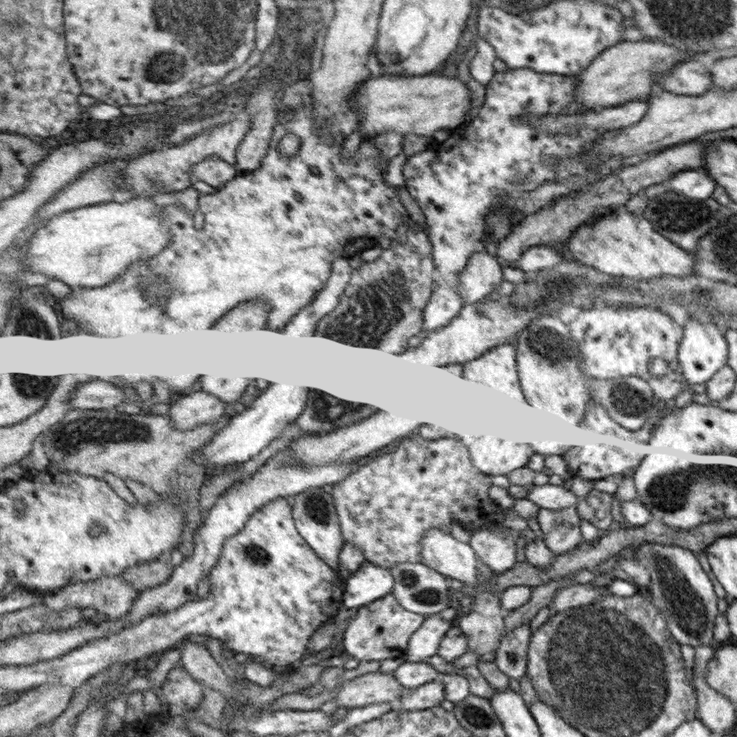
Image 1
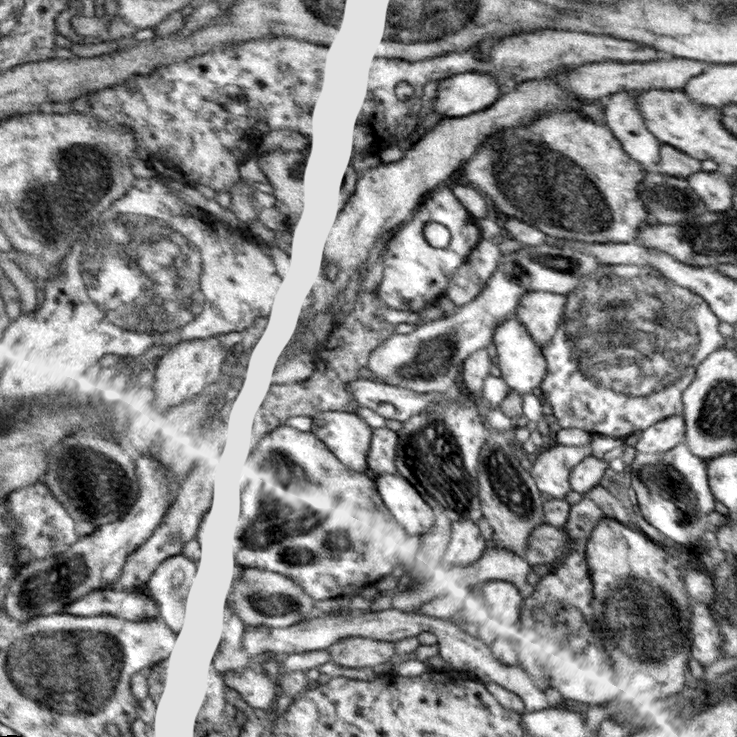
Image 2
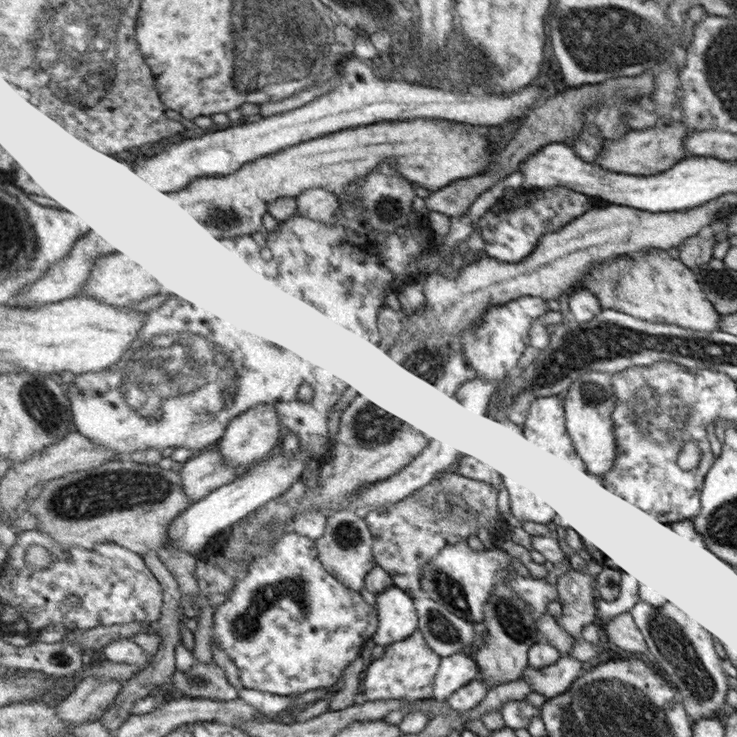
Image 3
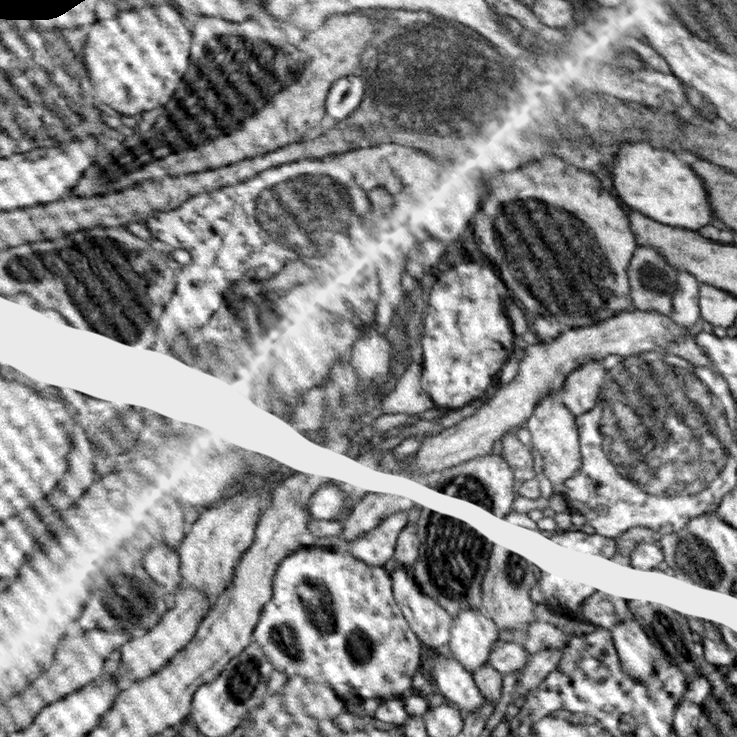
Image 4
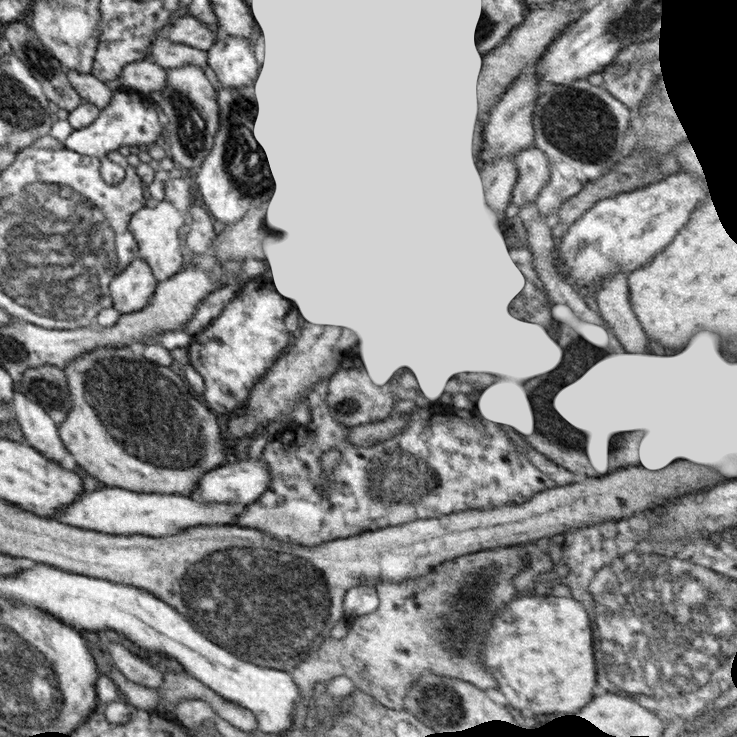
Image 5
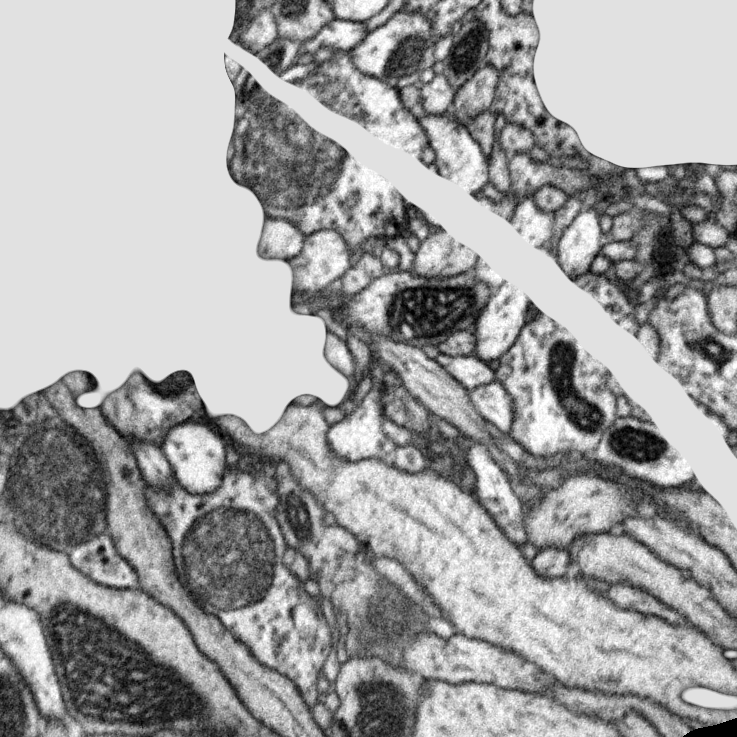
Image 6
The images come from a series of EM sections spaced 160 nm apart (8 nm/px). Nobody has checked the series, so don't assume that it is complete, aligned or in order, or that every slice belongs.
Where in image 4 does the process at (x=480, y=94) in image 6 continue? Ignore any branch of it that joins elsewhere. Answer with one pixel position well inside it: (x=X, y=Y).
(x=633, y=650)

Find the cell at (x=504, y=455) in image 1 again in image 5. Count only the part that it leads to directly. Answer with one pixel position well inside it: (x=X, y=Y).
(x=159, y=229)

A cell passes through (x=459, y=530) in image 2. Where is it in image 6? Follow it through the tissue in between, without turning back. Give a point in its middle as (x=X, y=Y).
(x=528, y=228)

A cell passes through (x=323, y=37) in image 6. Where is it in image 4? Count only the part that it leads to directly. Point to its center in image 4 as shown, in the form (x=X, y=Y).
(x=735, y=509)

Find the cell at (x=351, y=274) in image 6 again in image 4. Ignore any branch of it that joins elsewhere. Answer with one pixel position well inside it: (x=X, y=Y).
(x=519, y=456)

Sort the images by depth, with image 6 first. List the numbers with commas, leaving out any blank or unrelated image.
6, 4, 5, 2, 3, 1

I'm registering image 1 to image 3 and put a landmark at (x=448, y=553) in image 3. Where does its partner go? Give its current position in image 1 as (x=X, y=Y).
(x=417, y=517)

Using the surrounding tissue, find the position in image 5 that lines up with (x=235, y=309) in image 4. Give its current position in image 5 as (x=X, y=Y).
(x=470, y=381)

